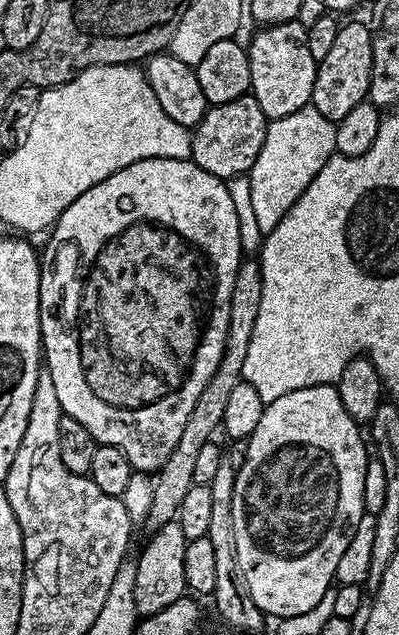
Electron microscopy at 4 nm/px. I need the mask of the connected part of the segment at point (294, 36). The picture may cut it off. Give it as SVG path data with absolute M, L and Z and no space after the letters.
M297 20L262 26L255 32L254 39L248 42L248 53L252 68L249 93L258 101L267 119L292 116L292 112L310 105L318 63L314 61L312 52L308 52L306 27Z

